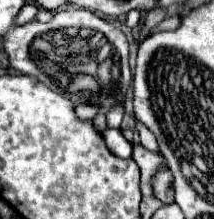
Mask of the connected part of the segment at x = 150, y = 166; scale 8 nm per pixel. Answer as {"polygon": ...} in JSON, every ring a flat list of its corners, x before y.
{"polygon":[[134,145,132,159,138,163,140,173,142,173,142,195,144,195,144,197,154,197,152,181,154,181,154,175,156,175,162,167,166,167,166,159,164,159,160,153,148,151,148,149,142,147,142,145]]}

